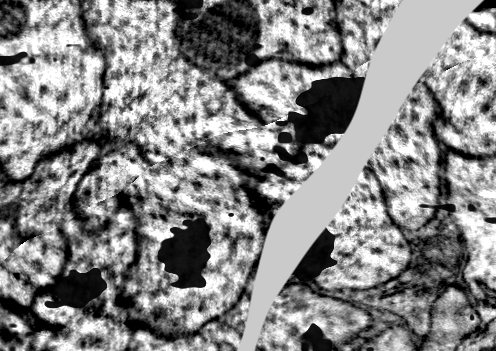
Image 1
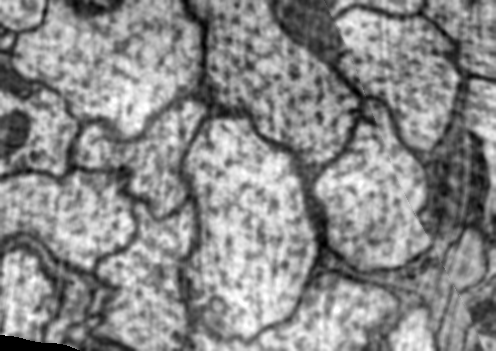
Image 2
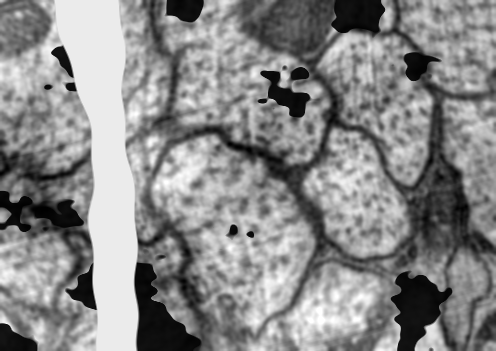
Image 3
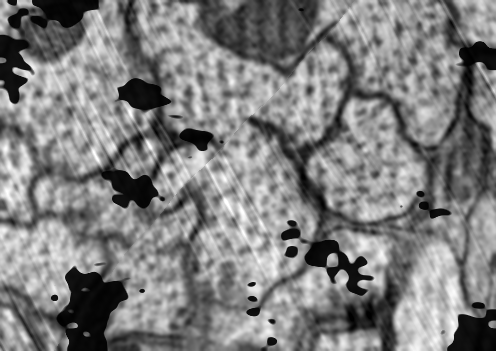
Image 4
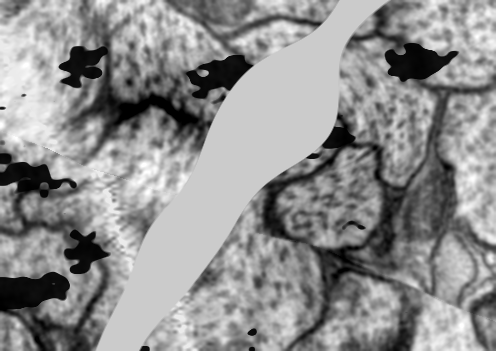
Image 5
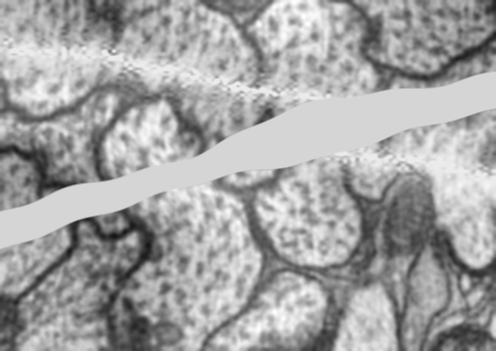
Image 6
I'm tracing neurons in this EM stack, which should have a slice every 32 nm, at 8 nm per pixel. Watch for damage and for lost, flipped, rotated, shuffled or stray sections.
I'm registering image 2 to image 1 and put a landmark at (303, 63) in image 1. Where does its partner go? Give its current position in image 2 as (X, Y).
(384, 13)

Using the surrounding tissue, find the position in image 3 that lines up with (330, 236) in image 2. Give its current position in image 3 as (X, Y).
(328, 227)

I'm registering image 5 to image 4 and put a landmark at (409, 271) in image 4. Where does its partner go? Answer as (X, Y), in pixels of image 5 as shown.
(422, 315)

